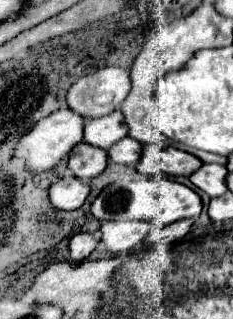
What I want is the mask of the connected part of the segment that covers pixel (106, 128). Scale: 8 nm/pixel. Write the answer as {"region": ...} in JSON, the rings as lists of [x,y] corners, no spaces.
{"region":[[[119,109],[101,119],[87,119],[85,123],[85,141],[101,149],[109,149],[125,135],[127,135],[127,125]]]}

